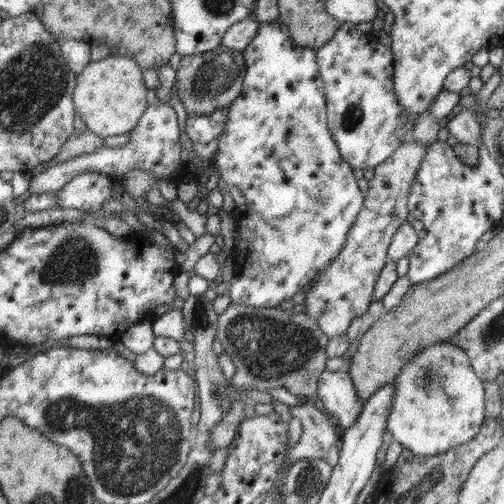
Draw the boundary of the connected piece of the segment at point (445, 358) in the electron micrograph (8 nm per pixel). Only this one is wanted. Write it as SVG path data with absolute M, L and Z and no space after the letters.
M452 338L420 350L405 362L392 382L395 393L387 420L392 440L399 442L404 449L422 456L444 454L448 449L470 442L478 434L482 421L486 418L484 383L472 370L464 349L456 347Z

